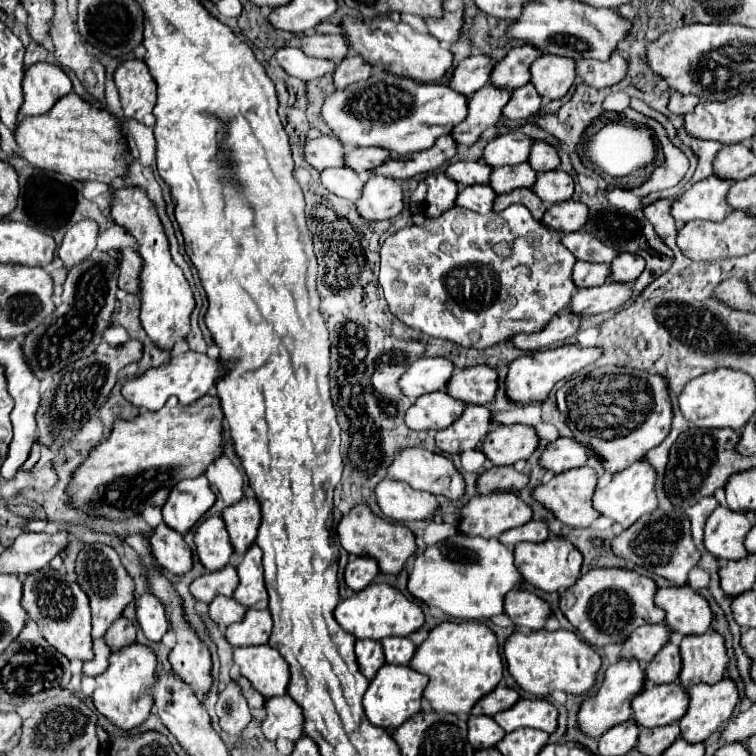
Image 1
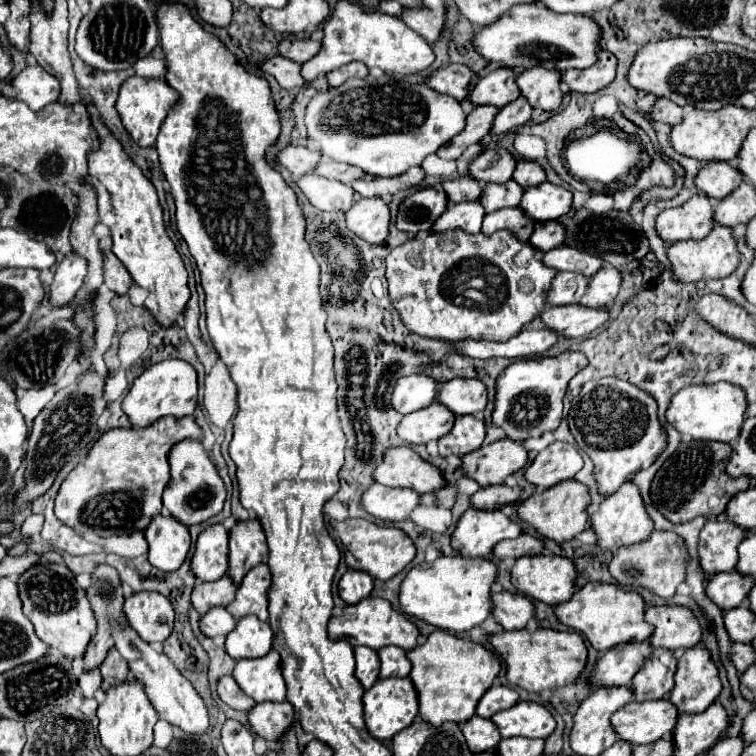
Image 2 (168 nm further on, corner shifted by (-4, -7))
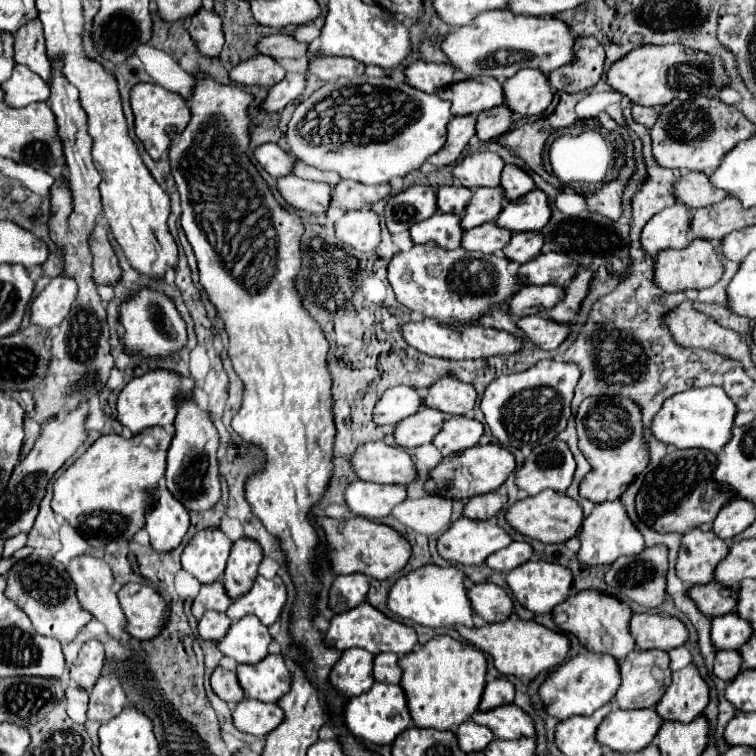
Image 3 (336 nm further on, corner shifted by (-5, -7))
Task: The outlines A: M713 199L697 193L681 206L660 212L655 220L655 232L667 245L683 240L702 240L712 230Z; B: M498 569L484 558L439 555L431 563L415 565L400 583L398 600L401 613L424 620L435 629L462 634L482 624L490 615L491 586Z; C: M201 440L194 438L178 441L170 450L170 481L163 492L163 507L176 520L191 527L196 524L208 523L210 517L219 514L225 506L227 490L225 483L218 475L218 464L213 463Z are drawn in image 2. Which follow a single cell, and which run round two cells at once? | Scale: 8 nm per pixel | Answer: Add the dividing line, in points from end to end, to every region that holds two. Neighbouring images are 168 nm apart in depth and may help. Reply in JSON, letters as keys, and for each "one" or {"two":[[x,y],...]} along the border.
{"A":"one","B":"one","C":"one"}

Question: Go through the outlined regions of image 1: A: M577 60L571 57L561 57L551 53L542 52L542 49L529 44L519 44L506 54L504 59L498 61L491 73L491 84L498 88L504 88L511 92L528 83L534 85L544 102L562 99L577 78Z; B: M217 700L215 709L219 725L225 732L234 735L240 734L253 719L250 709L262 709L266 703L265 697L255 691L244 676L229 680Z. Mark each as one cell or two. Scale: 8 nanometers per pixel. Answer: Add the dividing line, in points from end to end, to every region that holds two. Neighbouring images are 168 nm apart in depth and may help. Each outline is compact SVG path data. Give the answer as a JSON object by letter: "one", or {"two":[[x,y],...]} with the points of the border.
{"A":{"two":[[543,53],[529,67],[530,82]]},"B":{"two":[[237,680],[243,695],[249,709]]}}

